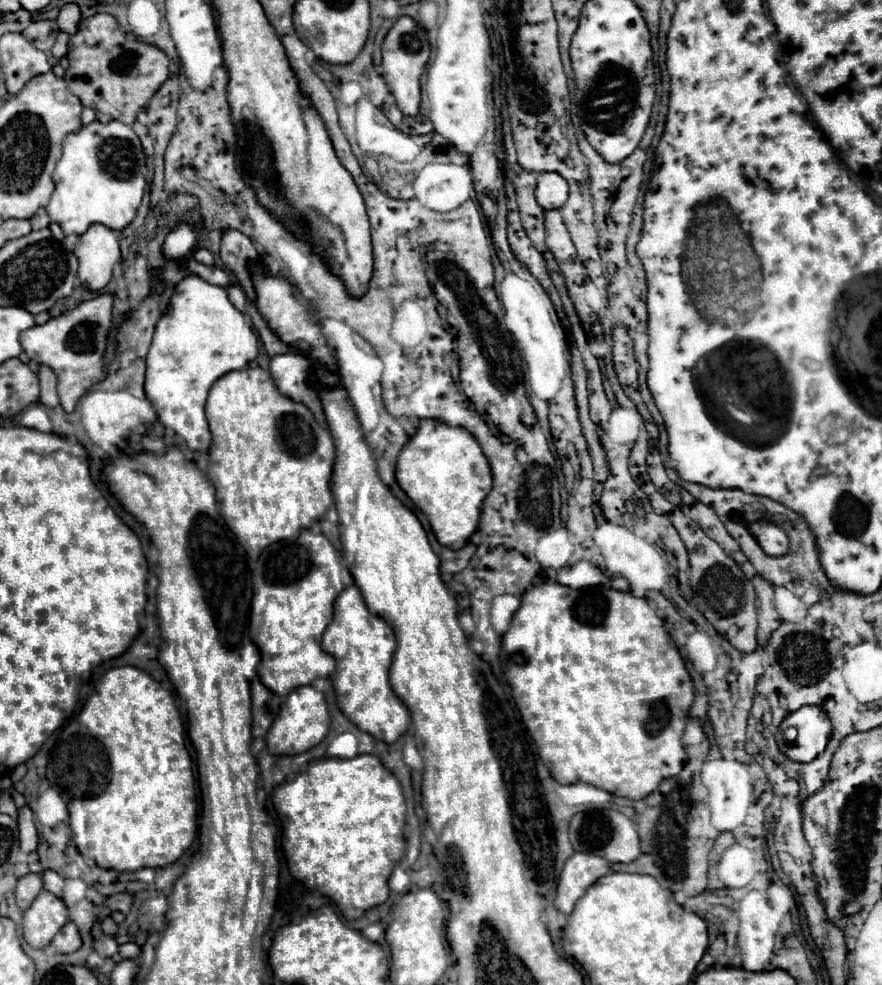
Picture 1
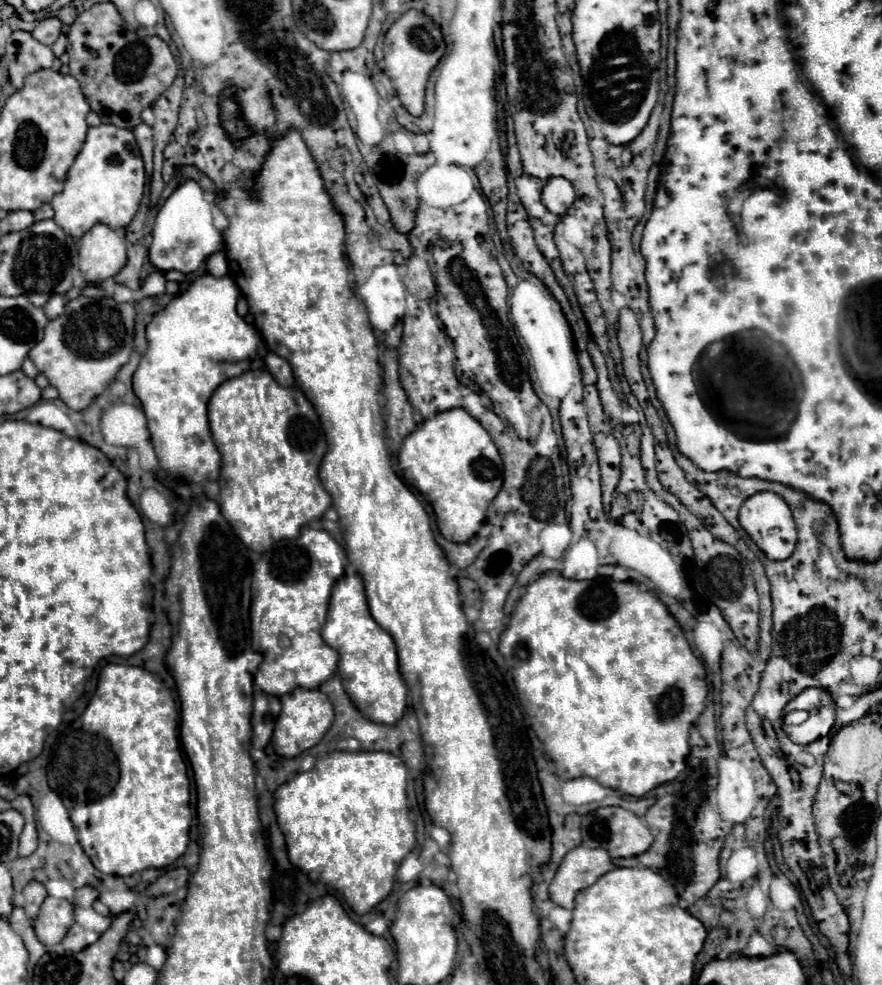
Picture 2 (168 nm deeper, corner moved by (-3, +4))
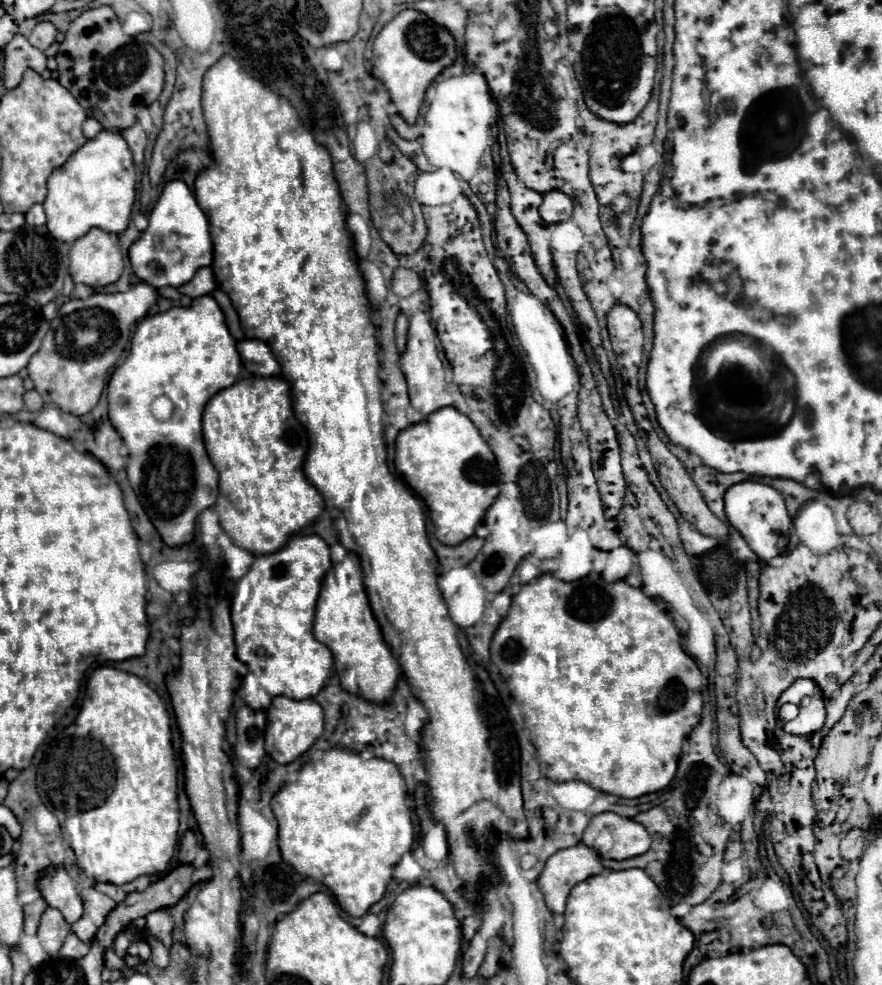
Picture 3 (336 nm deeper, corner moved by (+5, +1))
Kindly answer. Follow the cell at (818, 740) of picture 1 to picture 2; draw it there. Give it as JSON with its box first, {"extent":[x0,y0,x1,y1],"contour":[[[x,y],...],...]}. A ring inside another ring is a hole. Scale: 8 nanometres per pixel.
{"extent":[784,687,834,745],"contour":[[[822,687],[804,689],[784,707],[784,713],[794,709],[804,709],[810,713],[802,725],[784,725],[788,737],[800,745],[808,745],[820,737],[826,737],[834,725],[834,701]]]}

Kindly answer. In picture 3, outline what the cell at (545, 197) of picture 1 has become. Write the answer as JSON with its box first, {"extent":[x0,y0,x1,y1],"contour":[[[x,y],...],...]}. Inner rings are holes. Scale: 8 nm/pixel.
{"extent":[540,190,572,222],"contour":[[[560,190],[546,192],[544,202],[540,204],[540,216],[546,222],[564,222],[572,216],[572,200]]]}

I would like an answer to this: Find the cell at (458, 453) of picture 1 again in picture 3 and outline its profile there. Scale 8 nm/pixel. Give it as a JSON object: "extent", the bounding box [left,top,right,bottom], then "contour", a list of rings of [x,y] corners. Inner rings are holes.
{"extent":[396,408,498,544],"contour":[[[440,408],[426,420],[404,428],[396,438],[396,472],[426,502],[442,544],[460,544],[474,536],[486,508],[498,496],[496,460],[478,428],[456,408]]]}

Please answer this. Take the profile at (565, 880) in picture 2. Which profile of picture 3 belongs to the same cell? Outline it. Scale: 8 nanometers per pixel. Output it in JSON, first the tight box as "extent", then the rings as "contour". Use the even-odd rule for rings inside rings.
{"extent":[538,844,604,914],"contour":[[[584,844],[558,850],[546,860],[546,866],[538,878],[538,888],[544,894],[546,906],[552,912],[562,914],[570,890],[578,882],[596,876],[602,870],[604,866],[600,864],[598,854]]]}

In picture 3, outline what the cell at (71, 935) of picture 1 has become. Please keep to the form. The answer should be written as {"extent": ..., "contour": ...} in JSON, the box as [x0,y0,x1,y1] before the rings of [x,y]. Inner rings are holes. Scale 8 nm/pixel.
{"extent":[60,932,88,958],"contour":[[[70,932],[68,934],[68,938],[64,940],[64,944],[62,944],[62,948],[60,948],[60,954],[64,956],[64,958],[82,958],[82,956],[86,956],[88,954],[88,944],[86,942],[82,942],[74,932]]]}

